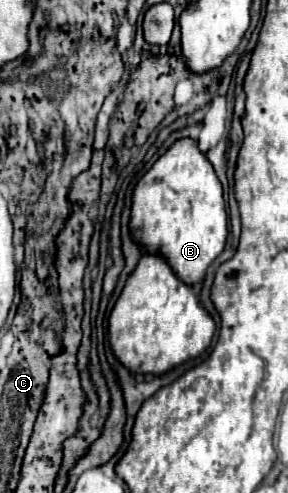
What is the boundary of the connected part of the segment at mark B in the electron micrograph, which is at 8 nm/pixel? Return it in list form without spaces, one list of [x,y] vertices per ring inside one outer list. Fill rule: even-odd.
[[[191,138],[177,140],[137,182],[131,200],[129,232],[143,254],[161,254],[177,270],[181,282],[195,286],[203,280],[209,264],[223,252],[227,240],[227,210],[221,182],[207,156]]]

